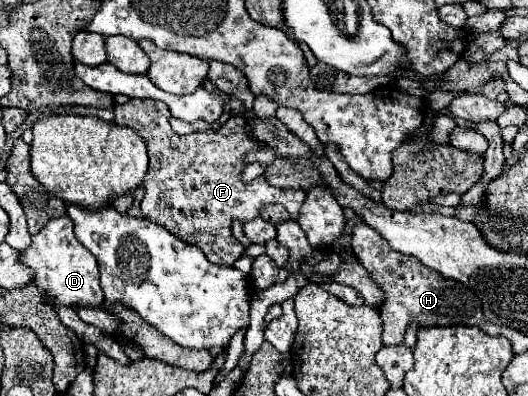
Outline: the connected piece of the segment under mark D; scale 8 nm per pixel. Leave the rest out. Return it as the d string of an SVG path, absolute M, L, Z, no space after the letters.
M67 215L51 219L39 233L31 237L31 245L19 253L19 261L33 271L33 285L39 289L43 303L53 307L97 307L103 303L99 287L97 259L81 247L73 235L73 223Z

